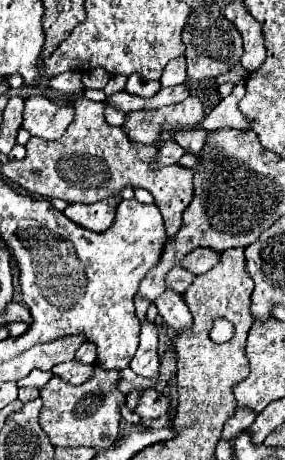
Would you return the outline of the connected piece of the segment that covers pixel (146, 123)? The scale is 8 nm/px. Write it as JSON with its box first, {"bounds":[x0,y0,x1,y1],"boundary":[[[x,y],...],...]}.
{"bounds":[123,96,205,144],"boundary":[[[189,96],[179,104],[171,104],[159,110],[149,112],[131,112],[127,114],[127,122],[123,130],[129,134],[133,142],[155,144],[163,130],[173,128],[197,128],[203,120],[205,104],[197,96]]]}

